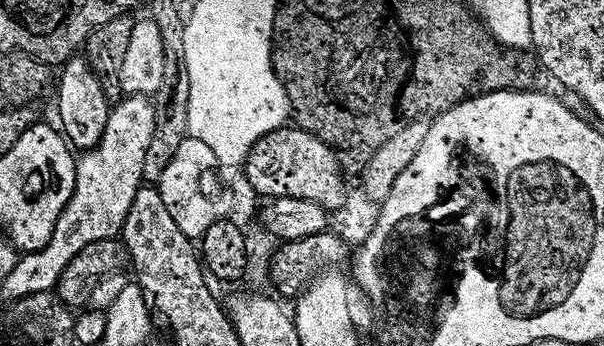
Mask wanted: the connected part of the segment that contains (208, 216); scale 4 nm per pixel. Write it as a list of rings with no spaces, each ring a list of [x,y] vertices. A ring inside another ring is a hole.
[[[186,136],[178,151],[174,151],[174,159],[166,163],[166,171],[162,171],[158,188],[162,195],[162,203],[166,203],[166,211],[170,211],[174,223],[178,223],[182,235],[199,239],[218,219],[228,217],[232,209],[232,193],[224,186],[220,178],[222,166],[220,160],[202,143],[202,139]]]

